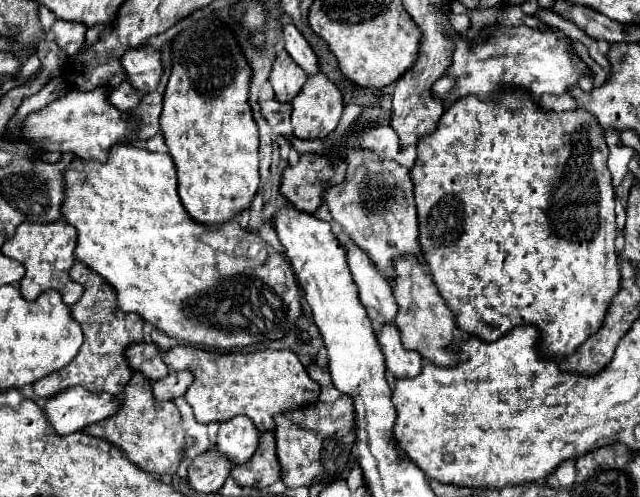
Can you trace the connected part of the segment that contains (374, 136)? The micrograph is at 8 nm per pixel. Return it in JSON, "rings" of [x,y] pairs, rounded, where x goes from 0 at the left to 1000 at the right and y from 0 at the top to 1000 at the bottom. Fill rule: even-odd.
{"rings":[[[592,247],[573,252],[570,260],[561,264],[558,280],[567,300],[586,304],[595,320],[617,320],[620,308],[627,304],[620,268],[608,252],[592,252]]]}

